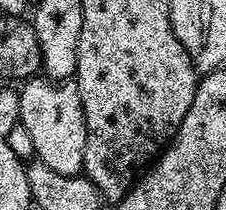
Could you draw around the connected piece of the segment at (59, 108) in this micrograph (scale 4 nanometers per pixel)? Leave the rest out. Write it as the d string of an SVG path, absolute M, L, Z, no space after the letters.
M32 78L18 89L18 94L21 98L19 123L32 135L35 156L49 170L57 170L57 174L80 175L85 162L87 127L78 83Z

